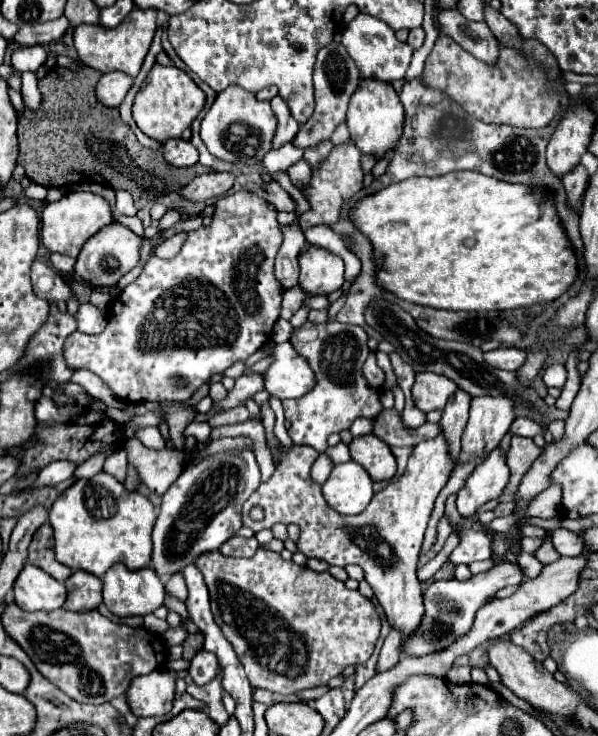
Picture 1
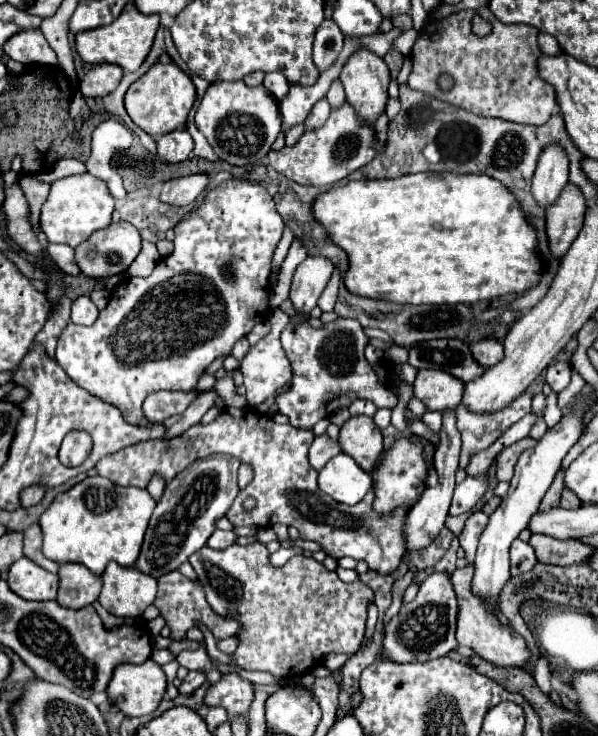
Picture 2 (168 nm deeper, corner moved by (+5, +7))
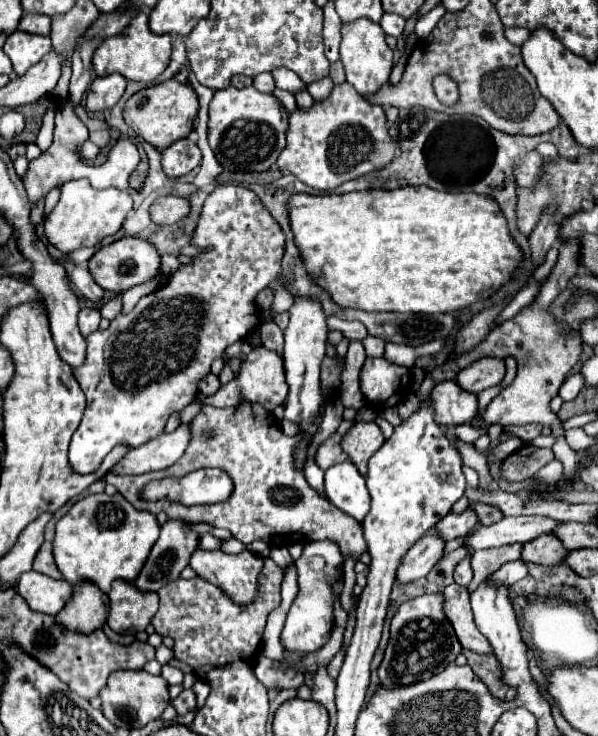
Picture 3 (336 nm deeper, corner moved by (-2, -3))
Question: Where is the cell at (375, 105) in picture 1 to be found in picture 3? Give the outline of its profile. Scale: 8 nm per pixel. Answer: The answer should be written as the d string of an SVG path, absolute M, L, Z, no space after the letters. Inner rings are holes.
M361 18L353 24L343 24L341 34L341 62L347 74L347 82L351 82L359 96L375 94L389 82L389 74L393 70L393 50L385 42L385 32L379 24Z

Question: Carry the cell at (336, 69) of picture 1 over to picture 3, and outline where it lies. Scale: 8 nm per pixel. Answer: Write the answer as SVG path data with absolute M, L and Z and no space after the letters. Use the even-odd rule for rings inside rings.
M327 2L323 12L325 12L325 26L323 26L325 56L329 62L337 62L339 60L339 44L341 44L341 20L335 12L333 2Z

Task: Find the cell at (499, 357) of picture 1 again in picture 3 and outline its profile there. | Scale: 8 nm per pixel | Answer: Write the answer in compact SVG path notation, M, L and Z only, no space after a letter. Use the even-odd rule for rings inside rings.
M481 358L457 374L457 384L473 394L499 384L505 376L505 360L501 358Z

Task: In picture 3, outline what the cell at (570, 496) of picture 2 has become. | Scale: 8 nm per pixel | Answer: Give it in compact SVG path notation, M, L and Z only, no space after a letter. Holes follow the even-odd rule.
M571 238L571 240L559 240L559 258L557 264L553 266L549 278L545 280L539 296L535 298L535 302L527 308L523 308L517 316L513 316L511 320L503 322L501 326L495 326L487 338L475 346L475 350L467 350L467 354L453 354L451 358L445 360L445 364L441 364L439 368L433 370L433 374L429 374L433 378L435 384L449 380L457 376L457 370L469 366L471 362L483 358L483 356L497 356L497 358L507 358L507 356L515 356L517 360L517 378L497 396L491 400L491 404L479 412L477 416L481 418L481 426L483 430L487 430L493 424L499 426L523 426L523 424L531 424L531 422L539 422L543 426L549 426L555 438L553 444L553 454L555 458L563 464L563 476L567 482L575 482L575 470L577 470L577 452L565 442L565 428L561 426L563 422L559 420L559 416L549 408L549 402L553 396L557 396L557 390L563 382L563 378L567 376L567 372L573 368L573 364L579 360L581 356L581 336L563 336L561 334L561 326L555 324L555 316L547 314L547 306L553 302L553 298L563 292L569 286L569 280L577 274L581 266L581 256L579 256L579 240Z

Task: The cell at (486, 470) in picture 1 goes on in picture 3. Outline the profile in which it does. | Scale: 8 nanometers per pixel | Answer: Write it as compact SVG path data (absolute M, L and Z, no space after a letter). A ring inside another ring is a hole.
M467 508L461 514L447 514L447 518L443 518L437 524L437 532L443 540L453 540L457 536L465 536L475 522L477 522L477 514L471 508Z

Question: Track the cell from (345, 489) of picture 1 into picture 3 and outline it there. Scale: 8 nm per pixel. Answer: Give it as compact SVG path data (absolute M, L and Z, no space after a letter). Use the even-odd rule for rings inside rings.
M351 462L335 464L325 472L325 496L333 506L359 522L365 518L371 502L365 478Z

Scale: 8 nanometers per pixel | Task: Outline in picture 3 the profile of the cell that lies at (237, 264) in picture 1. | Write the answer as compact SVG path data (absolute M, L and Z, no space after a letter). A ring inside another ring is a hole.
M217 186L203 204L201 218L191 236L191 246L199 250L191 258L191 264L181 264L181 268L171 274L161 288L143 296L129 314L117 314L107 330L97 330L85 338L85 362L83 366L73 368L73 376L87 396L85 416L69 446L69 464L77 474L95 472L117 444L135 448L159 436L165 428L167 416L171 412L181 412L195 400L199 382L211 374L213 360L221 358L227 346L247 338L261 322L255 298L279 276L285 232L275 218L267 214L259 196L245 186Z

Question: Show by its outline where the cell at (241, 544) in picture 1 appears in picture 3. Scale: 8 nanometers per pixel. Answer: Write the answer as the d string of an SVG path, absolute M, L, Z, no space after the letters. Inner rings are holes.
M201 534L201 538L199 538L199 548L203 548L203 550L221 550L221 542L223 542L223 540L215 538L213 534Z

